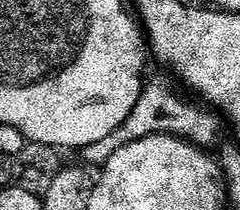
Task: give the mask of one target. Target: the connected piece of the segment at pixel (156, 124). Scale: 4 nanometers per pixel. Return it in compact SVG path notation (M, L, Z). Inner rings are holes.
M150 76L141 88L135 109L131 111L131 115L127 115L125 122L115 131L111 131L111 135L107 135L107 139L99 139L99 143L91 143L87 146L83 151L86 166L104 166L105 162L111 159L111 155L115 155L115 151L119 151L119 147L148 137L180 137L189 145L206 151L212 150L212 145L216 146L222 140L222 138L220 139L221 125L223 126L222 118L212 108L186 96L172 76L164 76ZM188 99L194 102L188 101Z

